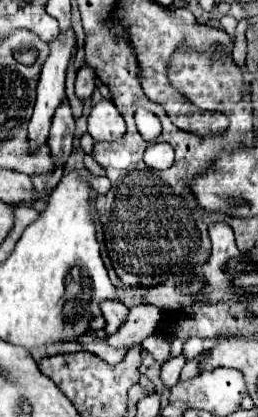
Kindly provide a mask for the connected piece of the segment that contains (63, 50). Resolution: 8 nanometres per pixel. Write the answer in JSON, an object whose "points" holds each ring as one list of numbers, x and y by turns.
{"points":[[69,28,67,32,59,34,55,42,51,42,51,54,43,66,41,80,37,86,37,100,35,110,29,120,29,150,35,152,41,148,49,138,49,126,53,120,53,114,57,106,63,100,65,94,65,70,71,58,71,46,73,46,75,32]]}

